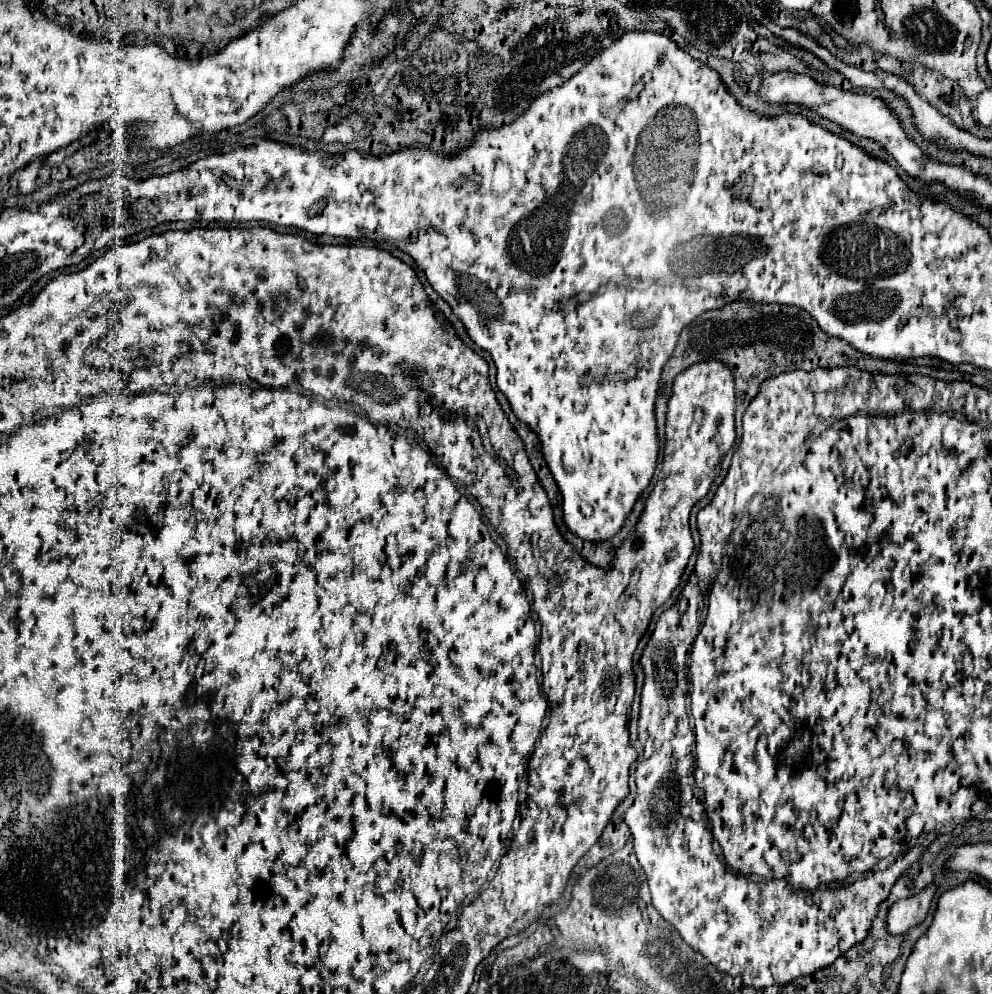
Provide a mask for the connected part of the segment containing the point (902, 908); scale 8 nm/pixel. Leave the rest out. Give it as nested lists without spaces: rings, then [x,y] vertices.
[[[931,885],[915,897],[893,903],[887,911],[887,933],[889,935],[905,935],[909,929],[917,927],[929,911],[933,893],[935,893],[935,887]]]

